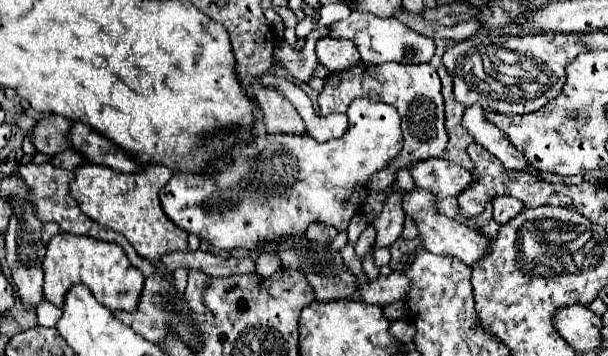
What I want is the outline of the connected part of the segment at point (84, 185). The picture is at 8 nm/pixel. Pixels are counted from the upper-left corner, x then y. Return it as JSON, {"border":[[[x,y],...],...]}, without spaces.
{"border":[[[82,164],[74,168],[74,180],[70,182],[70,196],[80,204],[82,212],[96,220],[98,224],[112,228],[128,238],[134,250],[148,258],[150,262],[158,262],[162,254],[174,250],[186,250],[188,246],[188,232],[174,226],[168,216],[162,212],[158,192],[160,188],[172,178],[174,172],[166,166],[146,164],[144,170],[134,174],[116,172],[106,166],[96,164]]]}

